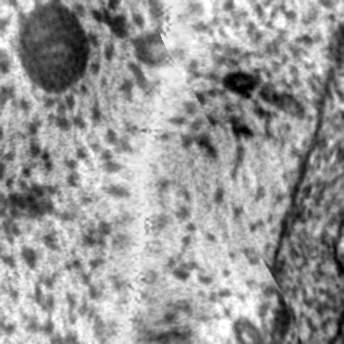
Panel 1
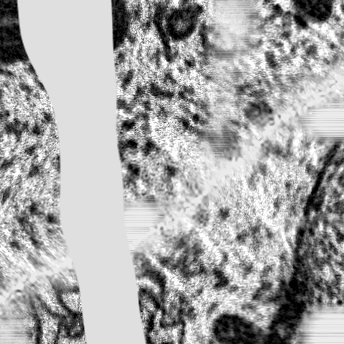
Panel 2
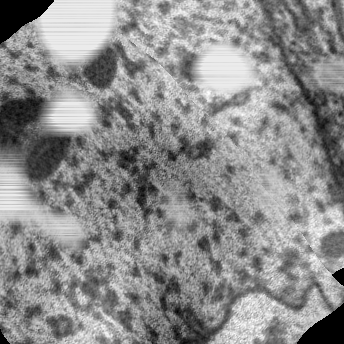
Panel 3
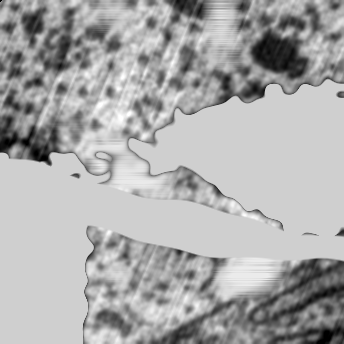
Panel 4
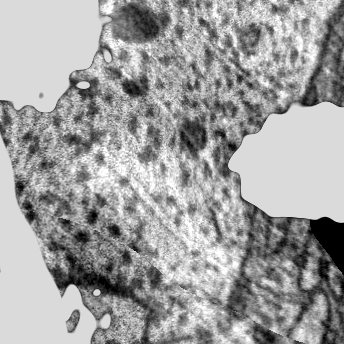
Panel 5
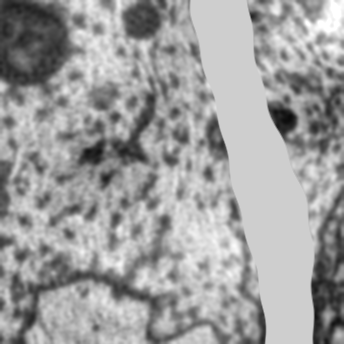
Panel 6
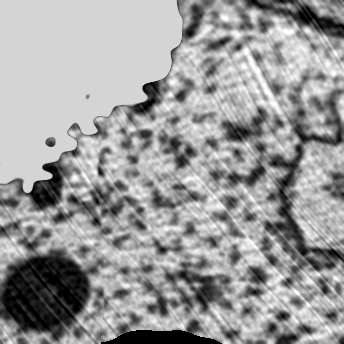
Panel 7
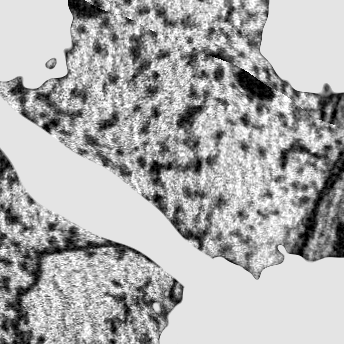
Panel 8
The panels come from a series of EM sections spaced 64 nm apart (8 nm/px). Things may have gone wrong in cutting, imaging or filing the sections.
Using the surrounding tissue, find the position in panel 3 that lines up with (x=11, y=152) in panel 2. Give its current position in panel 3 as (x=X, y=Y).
(x=106, y=255)

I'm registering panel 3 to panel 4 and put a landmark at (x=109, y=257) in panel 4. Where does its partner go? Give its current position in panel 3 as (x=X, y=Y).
(x=257, y=235)

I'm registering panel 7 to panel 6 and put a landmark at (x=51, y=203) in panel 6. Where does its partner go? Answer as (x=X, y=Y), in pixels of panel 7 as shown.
(x=221, y=235)

